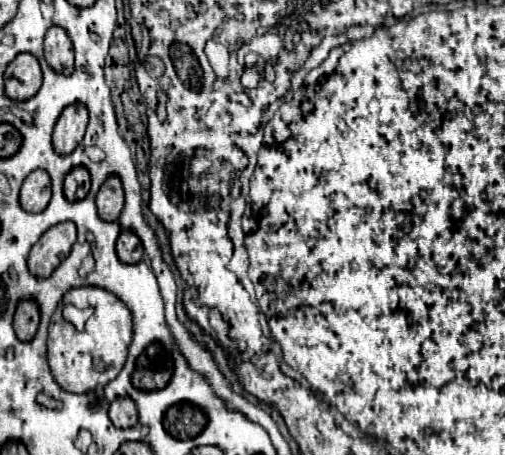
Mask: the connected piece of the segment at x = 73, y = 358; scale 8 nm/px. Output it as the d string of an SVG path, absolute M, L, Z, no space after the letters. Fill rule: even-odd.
M79 286L79 288L71 288L63 300L63 304L75 304L75 306L93 306L95 314L87 320L85 324L85 332L79 332L79 340L75 338L75 342L71 344L71 340L65 340L65 322L61 320L61 306L55 310L51 324L49 324L49 340L47 340L47 348L49 348L49 368L53 378L57 380L57 384L61 388L65 388L67 392L75 392L75 394L83 394L83 392L91 392L97 386L105 386L107 382L111 382L123 368L125 360L127 360L127 350L133 338L133 328L131 328L131 312L129 308L109 290L97 288L97 286ZM99 356L105 362L105 370L103 372L95 372L91 368L91 360Z

